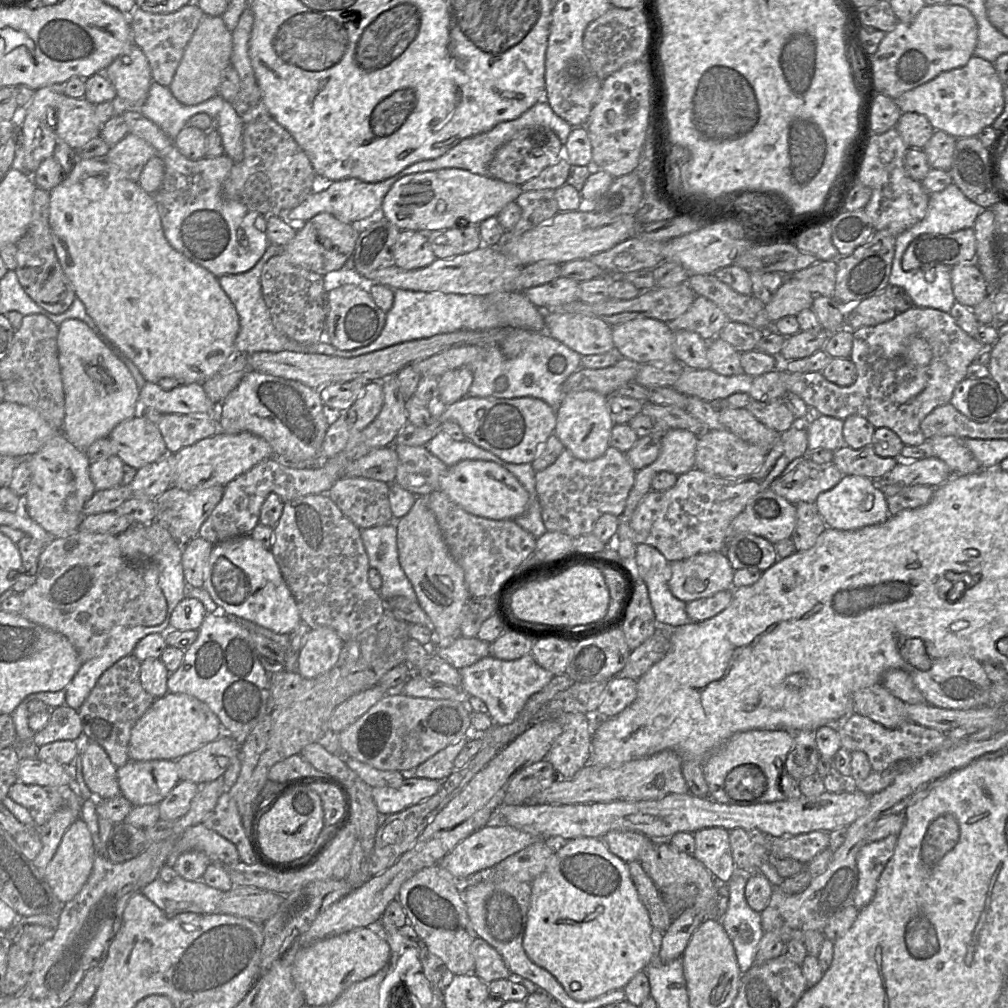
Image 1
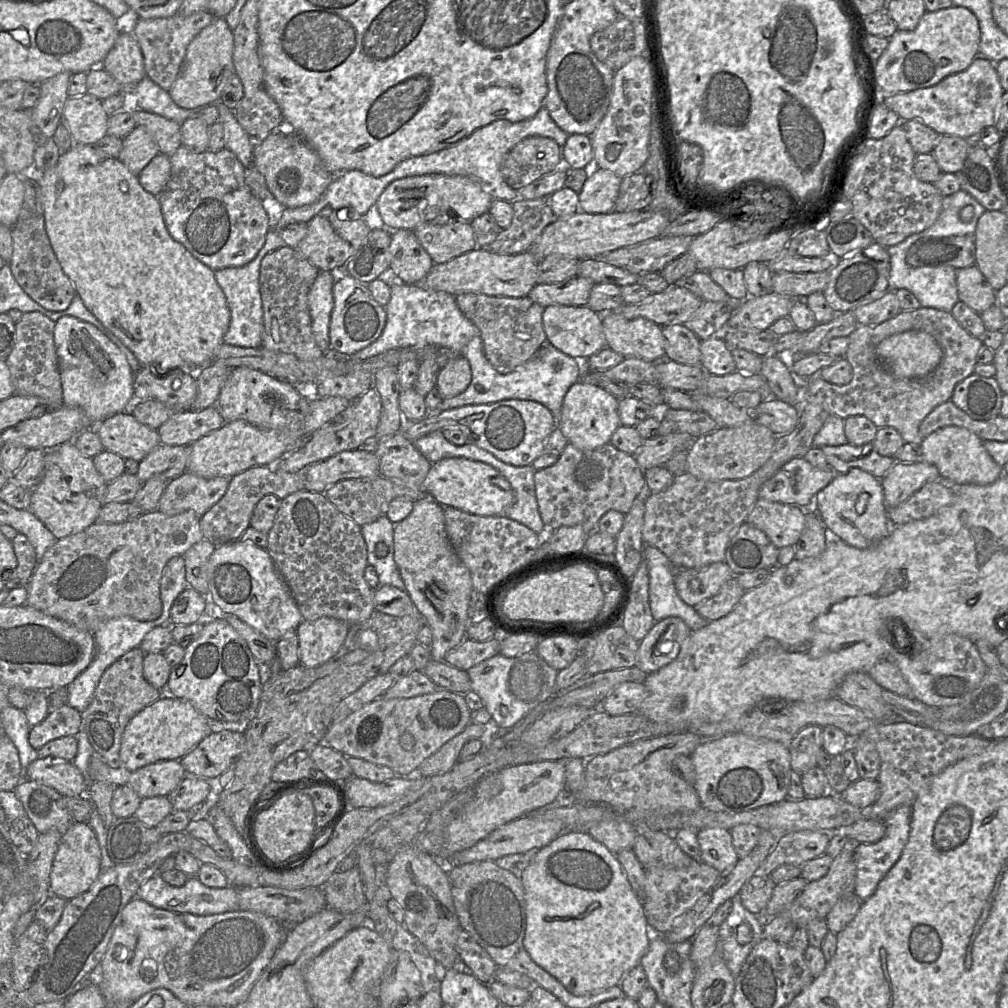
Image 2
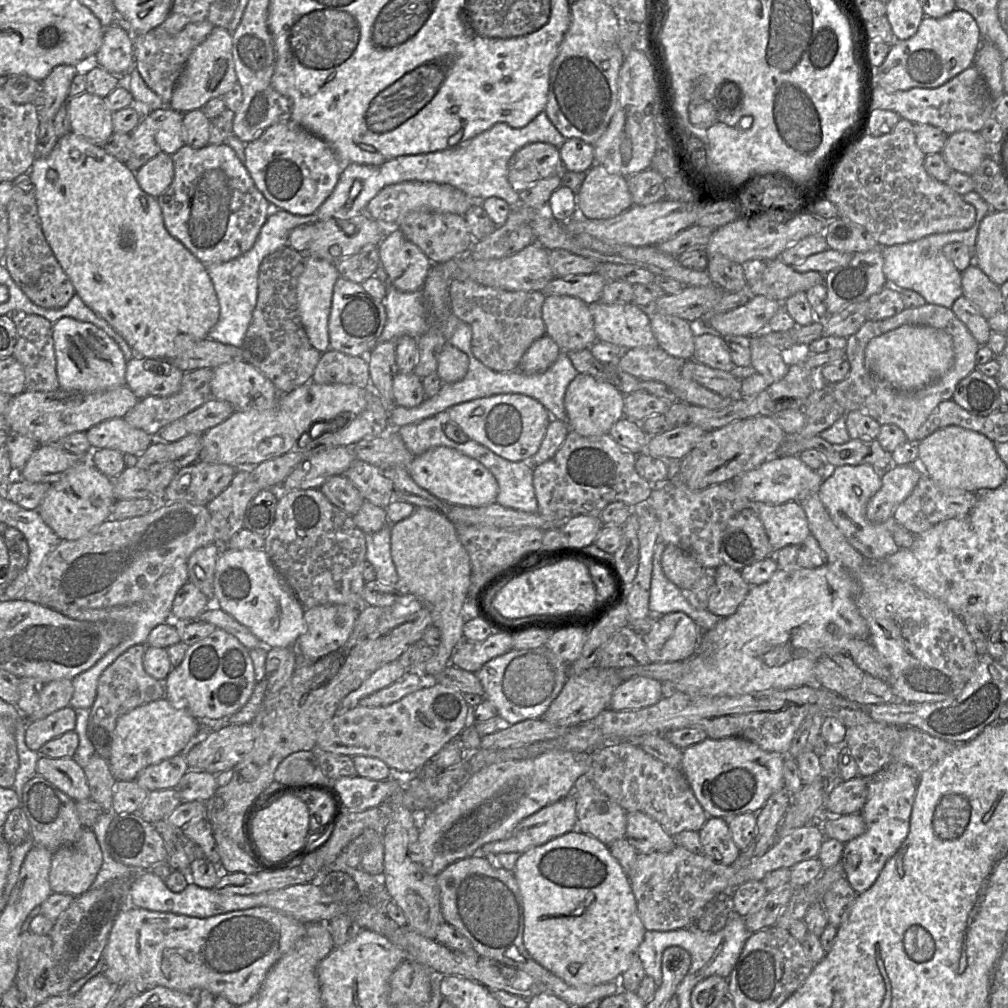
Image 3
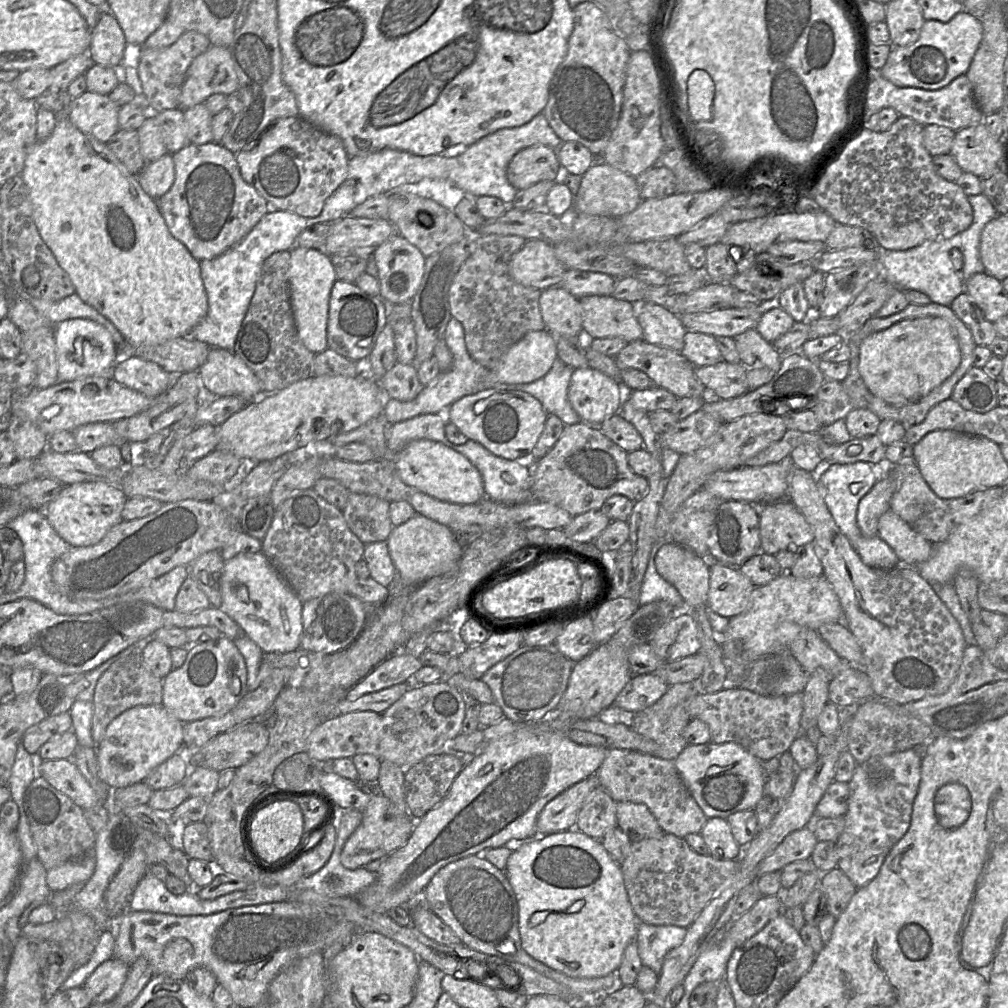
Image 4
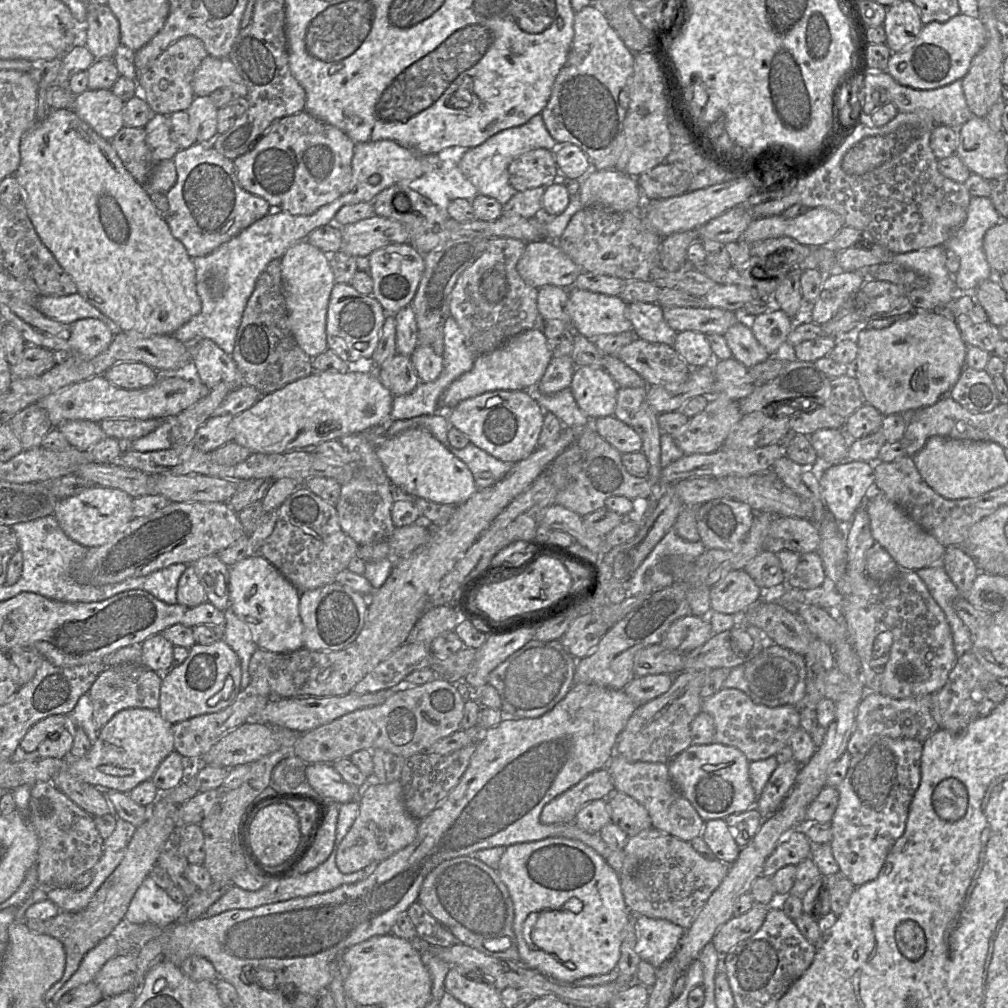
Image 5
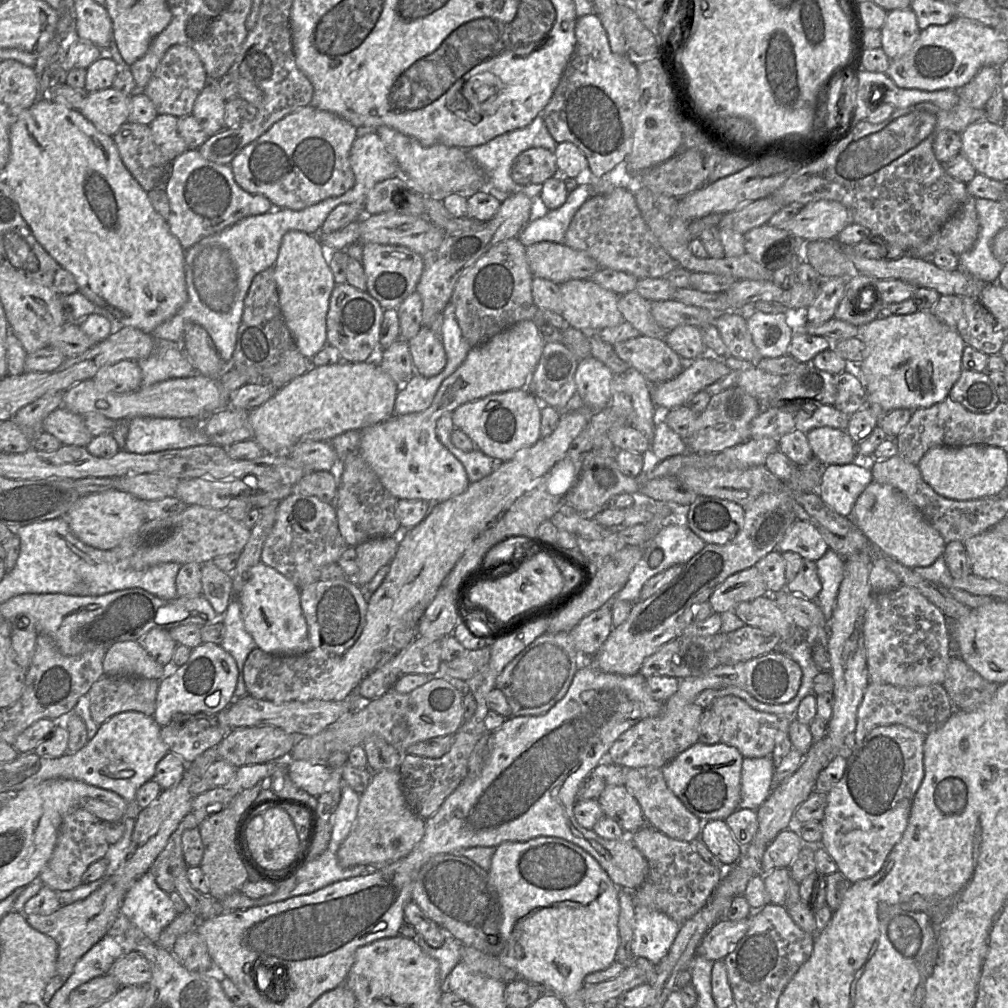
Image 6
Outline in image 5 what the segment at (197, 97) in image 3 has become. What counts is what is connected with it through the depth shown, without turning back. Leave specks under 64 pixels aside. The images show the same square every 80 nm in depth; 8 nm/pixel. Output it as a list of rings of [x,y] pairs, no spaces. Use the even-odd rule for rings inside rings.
[[[207,55],[194,73],[192,88],[195,97],[209,96],[218,88],[228,88],[234,97],[246,97],[247,86],[229,58]]]

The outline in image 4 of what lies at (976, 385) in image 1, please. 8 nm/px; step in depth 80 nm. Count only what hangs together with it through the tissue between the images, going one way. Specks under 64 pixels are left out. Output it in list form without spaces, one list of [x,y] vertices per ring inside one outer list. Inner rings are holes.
[[[972,366],[955,385],[951,397],[964,409],[986,413],[998,406],[996,379]]]

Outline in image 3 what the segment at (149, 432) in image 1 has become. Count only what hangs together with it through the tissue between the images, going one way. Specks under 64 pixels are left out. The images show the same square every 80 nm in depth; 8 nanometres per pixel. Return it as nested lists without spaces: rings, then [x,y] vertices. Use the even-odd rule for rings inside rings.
[[[124,417],[103,421],[86,431],[93,450],[114,449],[139,457],[155,441],[141,429],[129,425]]]

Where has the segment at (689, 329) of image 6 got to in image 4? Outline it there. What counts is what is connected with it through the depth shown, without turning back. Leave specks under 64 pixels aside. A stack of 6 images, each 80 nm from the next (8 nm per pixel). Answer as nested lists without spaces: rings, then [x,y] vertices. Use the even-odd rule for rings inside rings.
[[[687,331],[680,352],[694,367],[717,364],[723,360],[716,338],[712,335]]]

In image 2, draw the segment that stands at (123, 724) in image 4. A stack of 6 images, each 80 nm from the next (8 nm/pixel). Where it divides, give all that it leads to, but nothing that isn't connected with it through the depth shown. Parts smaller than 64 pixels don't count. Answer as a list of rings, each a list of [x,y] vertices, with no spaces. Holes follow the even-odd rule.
[[[167,683],[160,693],[160,698],[139,711],[124,729],[120,747],[122,772],[133,772],[158,761],[180,760],[211,733],[210,720],[189,701],[170,694]]]

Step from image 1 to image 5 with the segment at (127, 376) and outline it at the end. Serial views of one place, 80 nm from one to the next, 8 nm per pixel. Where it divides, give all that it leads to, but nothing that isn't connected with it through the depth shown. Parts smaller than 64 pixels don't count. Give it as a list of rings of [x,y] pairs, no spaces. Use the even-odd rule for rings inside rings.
[[[84,318],[70,325],[70,354],[91,359],[104,352],[113,340],[114,334],[101,320]]]

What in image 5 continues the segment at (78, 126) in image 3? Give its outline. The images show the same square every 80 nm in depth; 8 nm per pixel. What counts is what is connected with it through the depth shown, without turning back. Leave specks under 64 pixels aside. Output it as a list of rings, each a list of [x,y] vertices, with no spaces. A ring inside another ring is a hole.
[[[109,89],[85,90],[75,97],[73,110],[96,133],[110,141],[124,126],[124,104]]]

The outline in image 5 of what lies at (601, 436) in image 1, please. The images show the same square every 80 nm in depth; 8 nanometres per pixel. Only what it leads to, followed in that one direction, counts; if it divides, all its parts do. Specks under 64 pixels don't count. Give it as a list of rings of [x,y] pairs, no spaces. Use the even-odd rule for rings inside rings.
[[[576,367],[570,388],[579,408],[589,419],[614,414],[619,386],[602,367]]]

